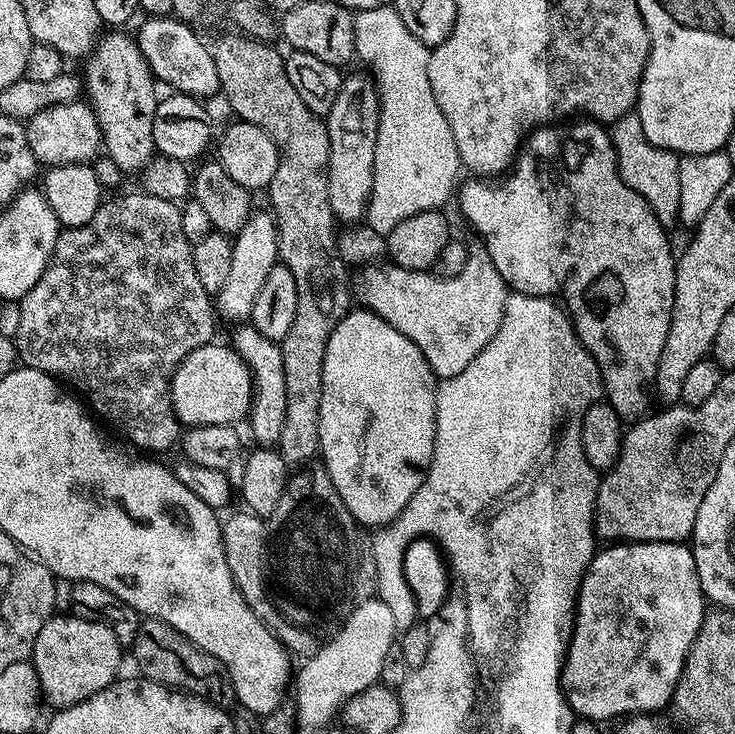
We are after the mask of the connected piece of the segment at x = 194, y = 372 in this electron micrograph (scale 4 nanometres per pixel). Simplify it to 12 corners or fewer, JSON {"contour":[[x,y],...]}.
{"contour":[[203,344],[172,376],[181,425],[239,425],[254,399],[247,361]]}

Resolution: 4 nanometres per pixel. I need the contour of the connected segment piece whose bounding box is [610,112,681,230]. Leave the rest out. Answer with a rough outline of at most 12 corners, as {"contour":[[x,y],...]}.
{"contour":[[639,113],[610,132],[619,176],[666,230],[681,206],[680,158]]}

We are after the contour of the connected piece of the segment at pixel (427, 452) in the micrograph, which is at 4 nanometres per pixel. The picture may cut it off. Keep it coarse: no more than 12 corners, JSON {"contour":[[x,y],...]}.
{"contour":[[370,311],[322,362],[318,456],[357,525],[434,454],[438,378]]}

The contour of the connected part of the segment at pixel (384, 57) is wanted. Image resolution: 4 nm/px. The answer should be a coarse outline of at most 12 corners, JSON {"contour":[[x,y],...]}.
{"contour":[[395,7],[355,17],[380,72],[366,224],[380,236],[462,173],[426,78]]}

